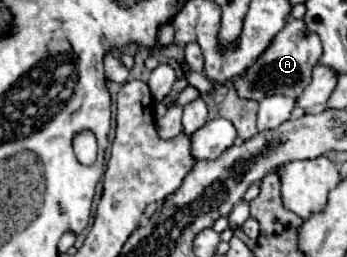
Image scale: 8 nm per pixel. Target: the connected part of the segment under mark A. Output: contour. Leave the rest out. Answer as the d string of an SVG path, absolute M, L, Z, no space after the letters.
M291 20L285 28L273 38L273 44L261 54L257 64L247 68L243 76L237 78L237 92L243 98L263 100L265 96L285 94L291 98L299 98L303 90L311 84L313 68L319 64L321 58L321 40L315 32L307 30L305 20Z

